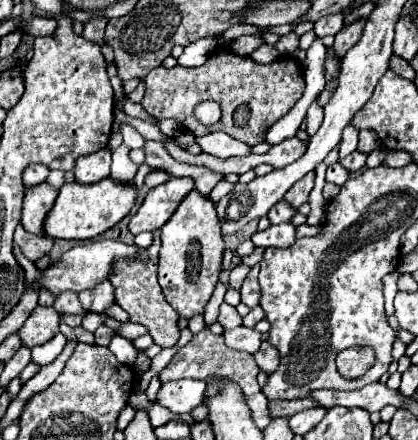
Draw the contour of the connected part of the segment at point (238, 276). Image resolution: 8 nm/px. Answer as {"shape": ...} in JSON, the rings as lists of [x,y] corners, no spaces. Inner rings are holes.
{"shape":[[[238,264],[238,266],[232,270],[232,274],[230,274],[230,288],[240,290],[240,286],[242,286],[242,282],[244,282],[244,278],[248,276],[248,272],[250,272],[250,268],[248,268],[248,266]]]}

